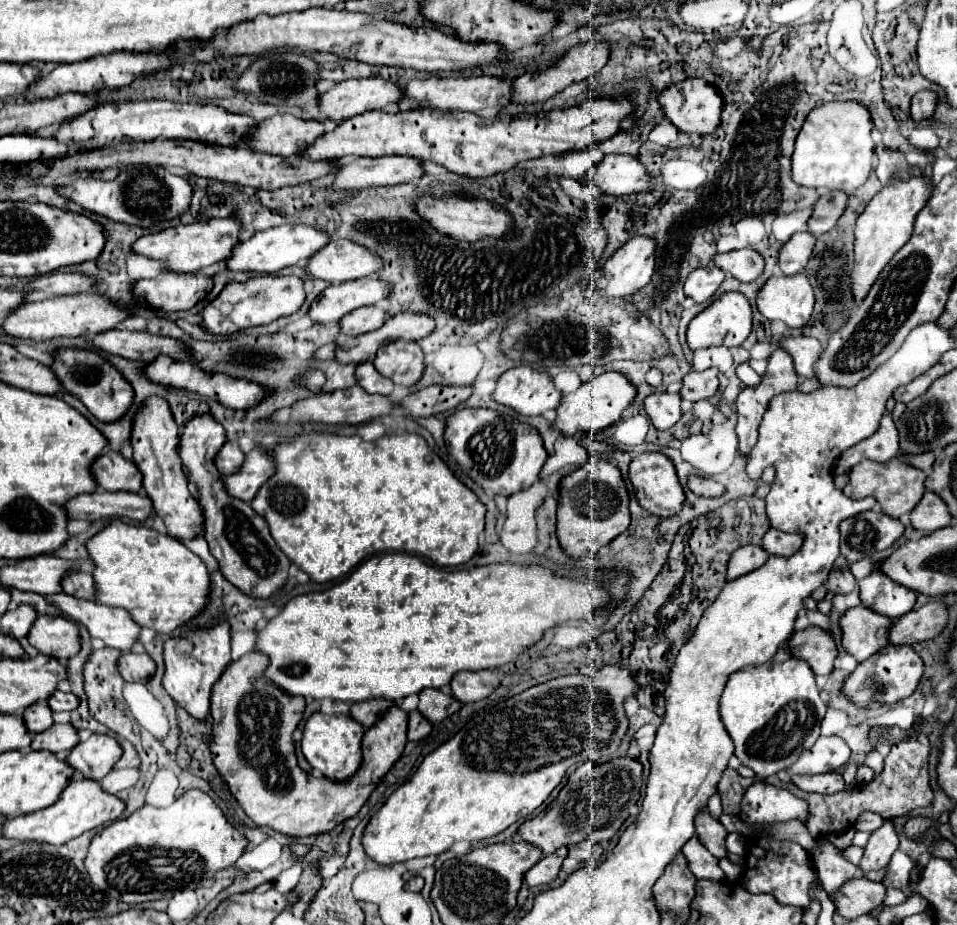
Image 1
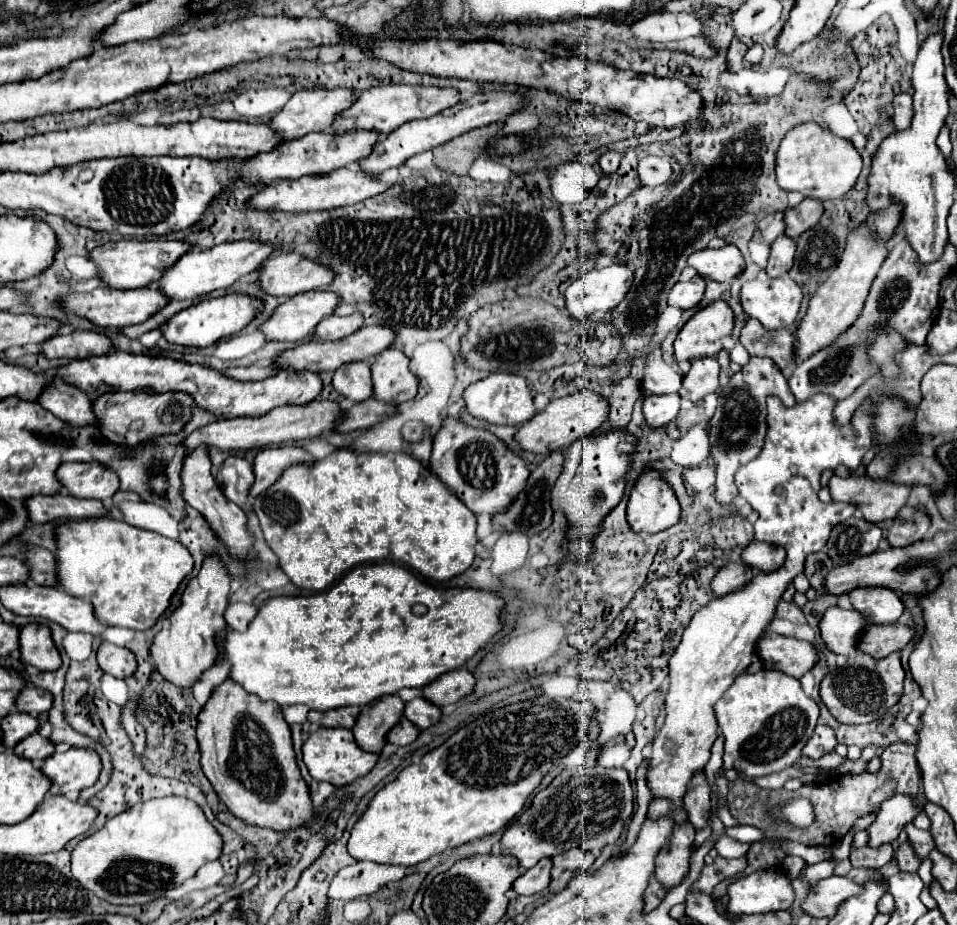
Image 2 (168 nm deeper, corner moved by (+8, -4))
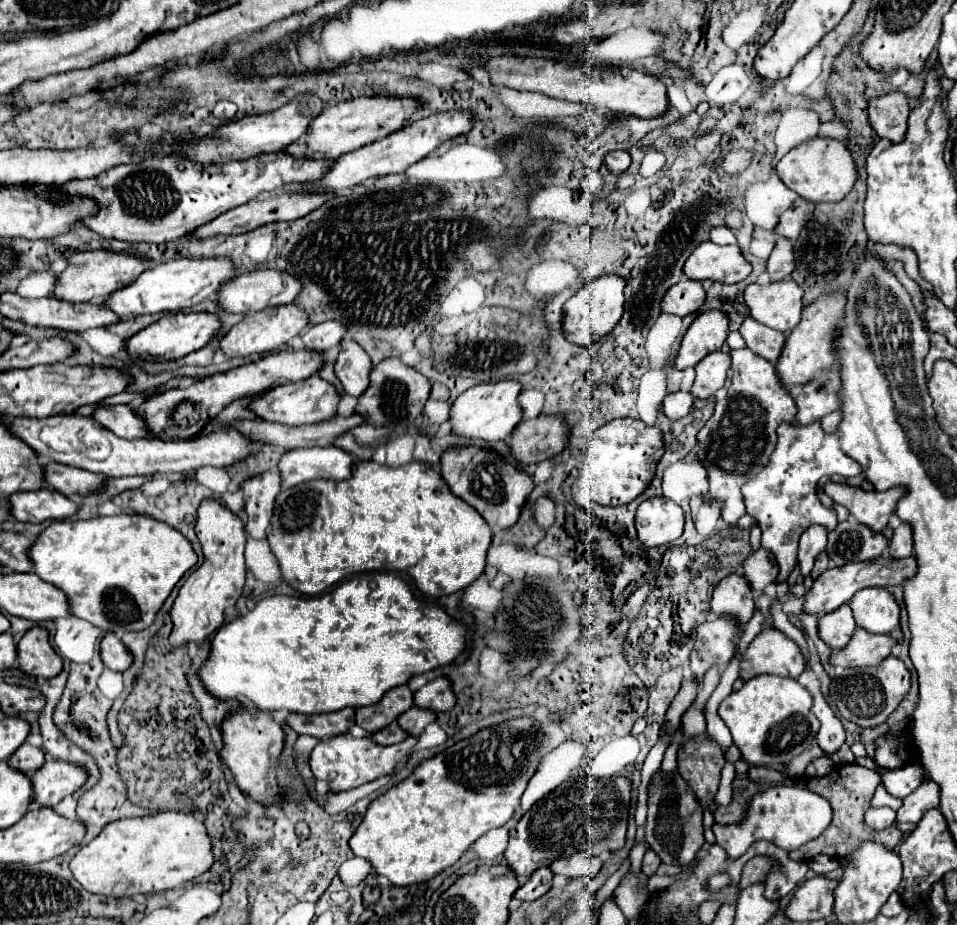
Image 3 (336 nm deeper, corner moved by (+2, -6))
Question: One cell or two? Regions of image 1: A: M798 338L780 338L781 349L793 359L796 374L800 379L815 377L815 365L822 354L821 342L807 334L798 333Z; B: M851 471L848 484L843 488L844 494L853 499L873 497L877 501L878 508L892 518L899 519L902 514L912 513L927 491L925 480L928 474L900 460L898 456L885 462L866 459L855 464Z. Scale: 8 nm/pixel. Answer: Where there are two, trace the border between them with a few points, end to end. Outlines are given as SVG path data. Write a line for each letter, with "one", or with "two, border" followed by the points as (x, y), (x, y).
A: one
B: one

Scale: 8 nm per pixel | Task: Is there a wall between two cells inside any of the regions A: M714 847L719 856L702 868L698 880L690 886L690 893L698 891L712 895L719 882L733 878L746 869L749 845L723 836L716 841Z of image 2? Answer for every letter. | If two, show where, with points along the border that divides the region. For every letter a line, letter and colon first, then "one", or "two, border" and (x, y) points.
A: two, border (719, 855), (722, 854), (728, 858), (745, 855)

